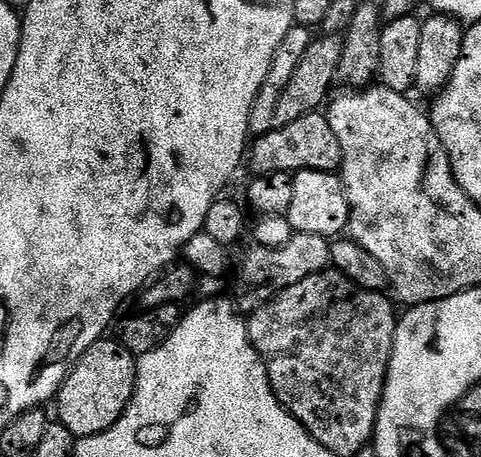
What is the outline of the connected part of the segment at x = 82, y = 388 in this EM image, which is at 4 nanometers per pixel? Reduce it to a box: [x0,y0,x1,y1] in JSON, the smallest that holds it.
[54,337,137,440]

